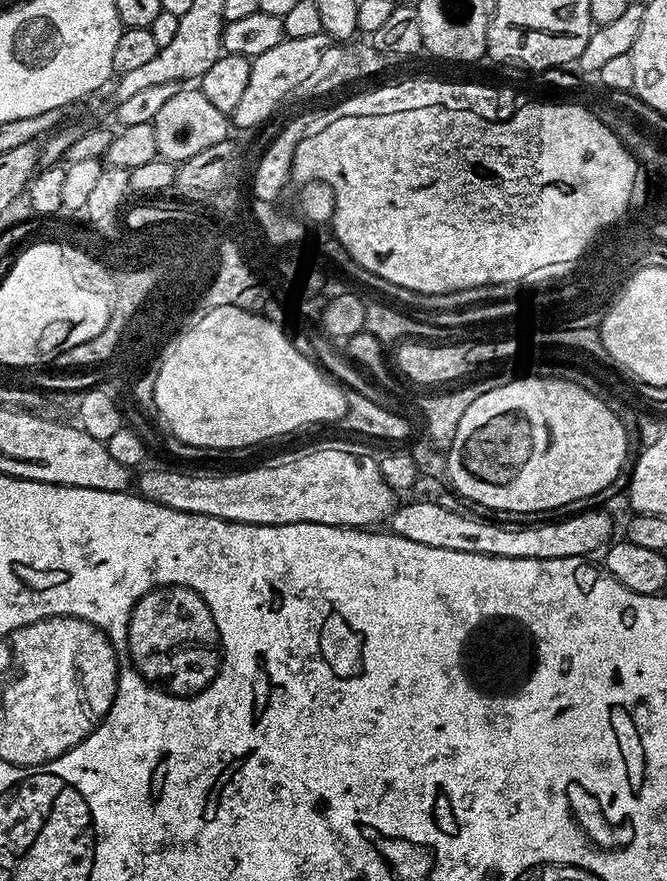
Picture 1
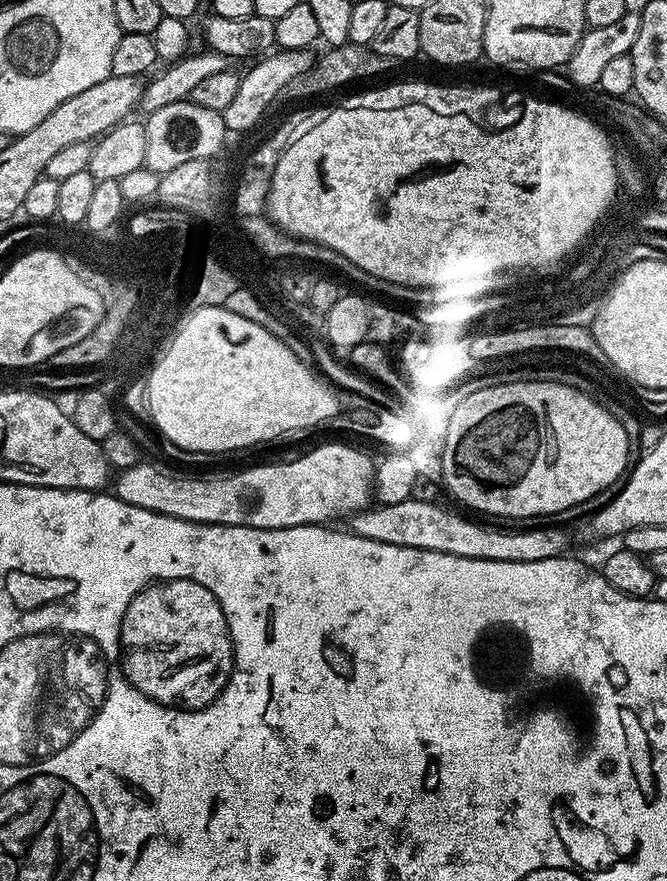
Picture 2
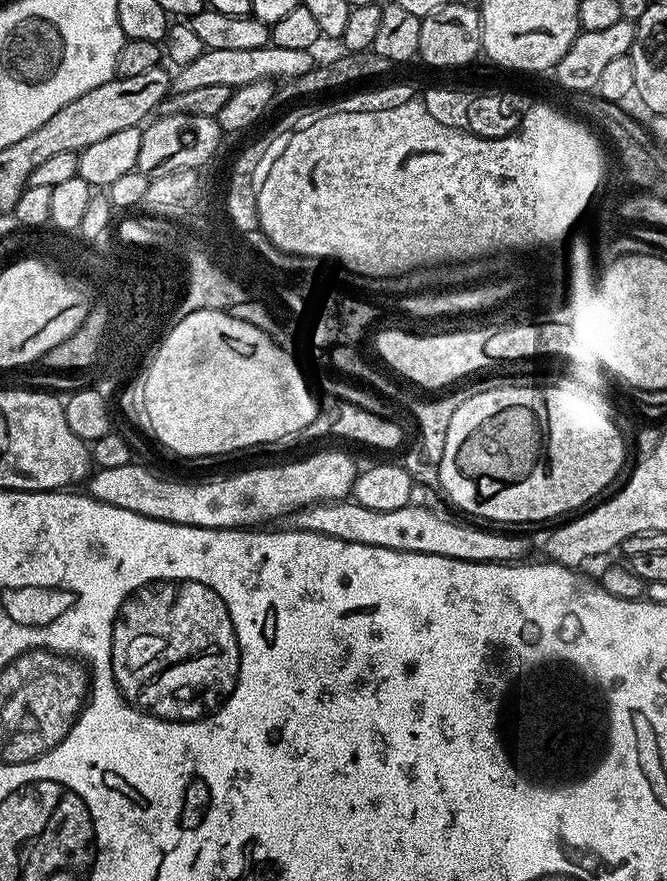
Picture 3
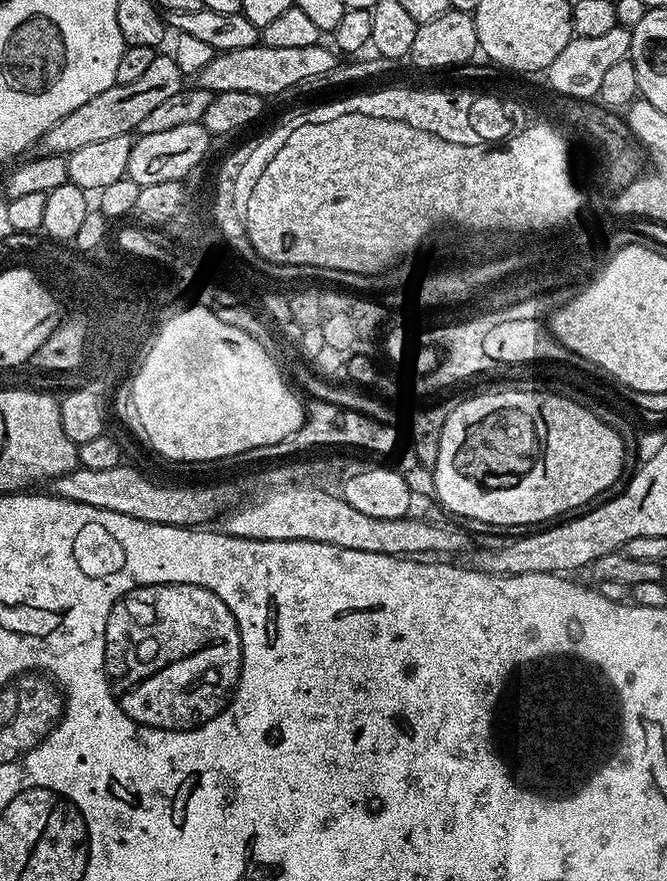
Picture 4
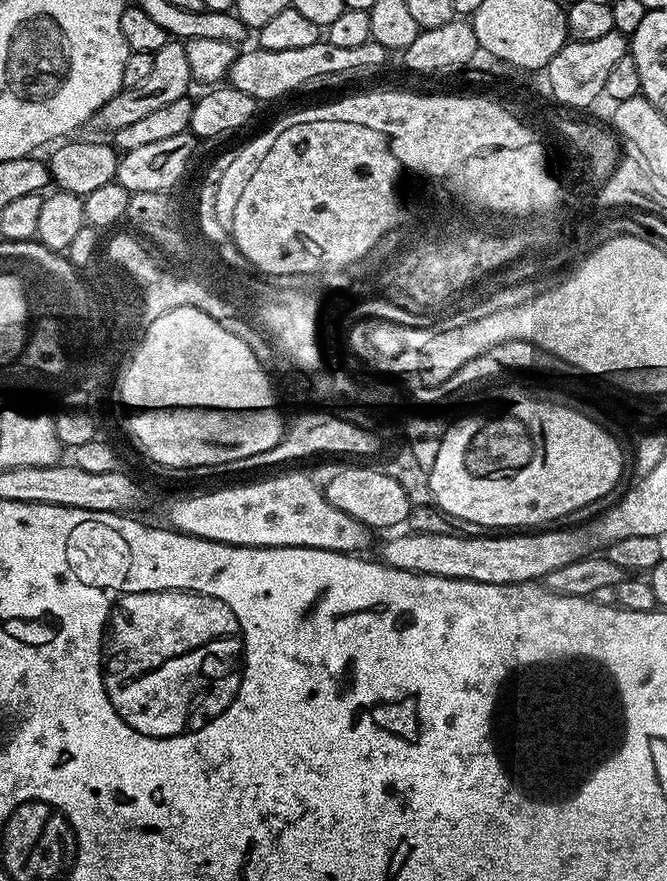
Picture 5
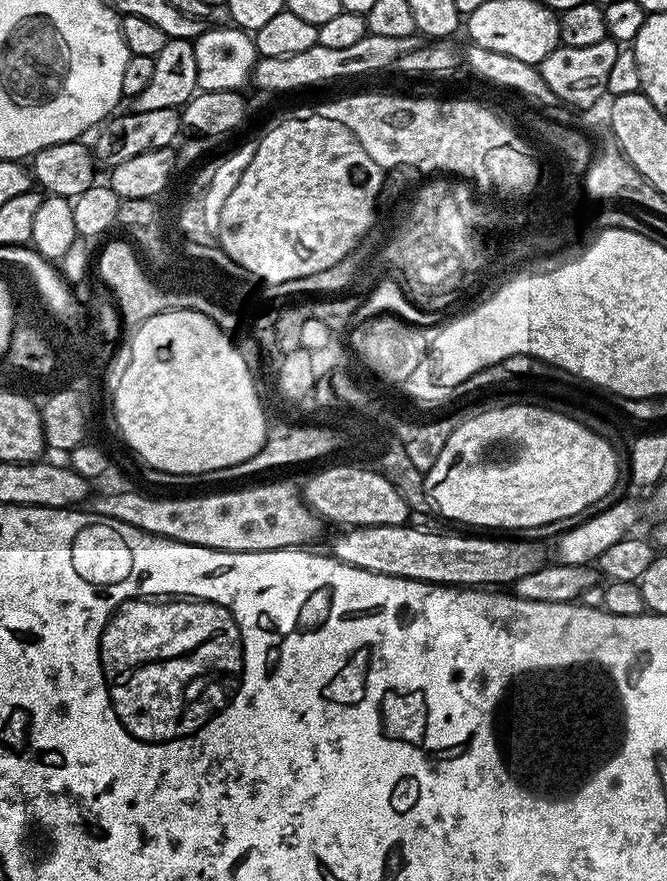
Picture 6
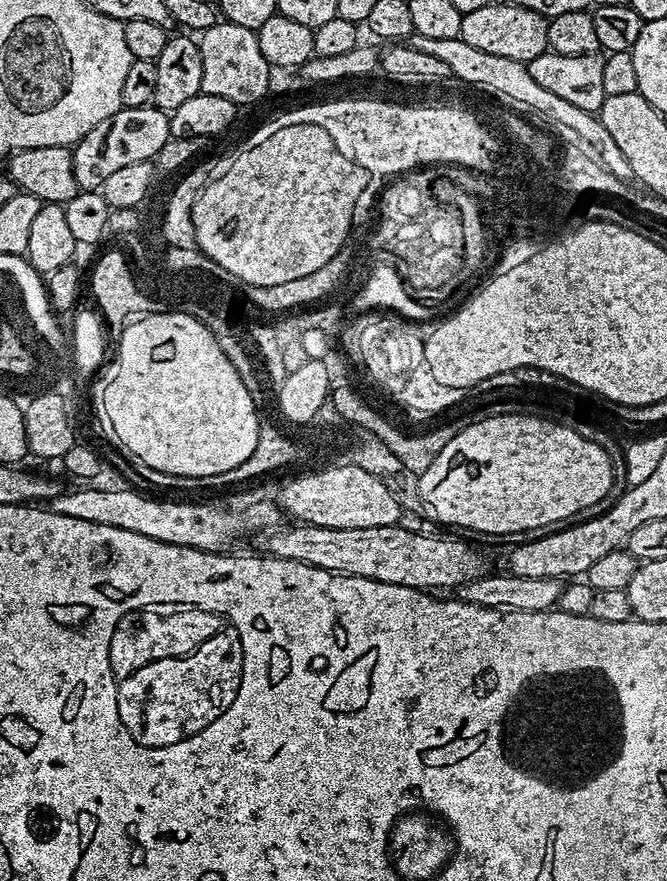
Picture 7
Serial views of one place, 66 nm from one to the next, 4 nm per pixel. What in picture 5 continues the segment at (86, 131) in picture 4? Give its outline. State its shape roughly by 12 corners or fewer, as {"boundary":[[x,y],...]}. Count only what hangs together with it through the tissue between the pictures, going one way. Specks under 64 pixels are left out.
{"boundary":[[183,43],[152,53],[142,86],[121,88],[96,112],[111,134],[189,95]]}

